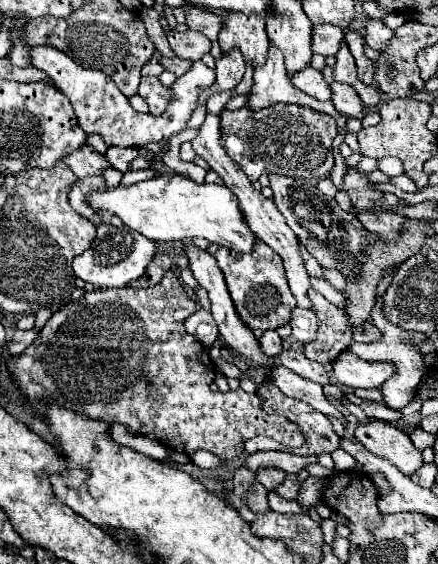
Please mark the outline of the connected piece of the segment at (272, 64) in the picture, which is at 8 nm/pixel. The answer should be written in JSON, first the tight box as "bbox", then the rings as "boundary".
{"bbox":[245,46,361,154],"boundary":[[[271,46],[271,48],[269,48],[269,54],[267,54],[267,62],[265,62],[263,66],[255,68],[253,86],[251,86],[251,90],[249,90],[245,96],[247,96],[247,108],[249,108],[251,112],[261,110],[261,108],[267,108],[267,106],[273,106],[273,104],[277,104],[277,102],[291,102],[291,104],[307,106],[307,108],[313,108],[313,110],[325,112],[325,114],[329,114],[329,116],[335,116],[338,131],[344,135],[344,142],[350,146],[353,152],[361,154],[357,134],[347,131],[347,118],[338,113],[337,110],[331,106],[331,102],[319,102],[319,100],[315,100],[315,98],[311,98],[311,96],[303,94],[301,90],[295,90],[295,86],[291,84],[291,80],[289,80],[287,72],[285,72],[285,66],[283,66],[283,56],[281,56],[281,52],[279,52],[277,48],[273,48],[273,46]]]}

